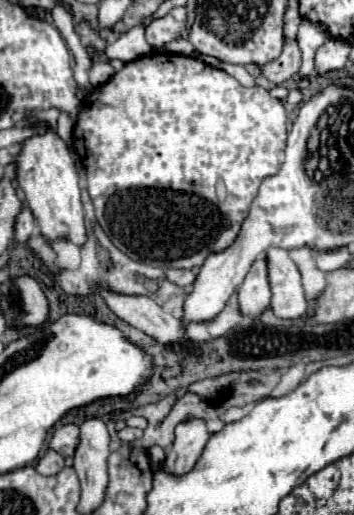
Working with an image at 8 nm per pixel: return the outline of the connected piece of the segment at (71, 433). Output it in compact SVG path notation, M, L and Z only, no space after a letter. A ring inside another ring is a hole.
M63 425L53 433L51 449L61 453L63 457L73 457L79 441L79 427L77 425Z

